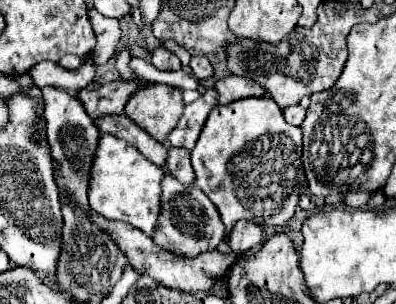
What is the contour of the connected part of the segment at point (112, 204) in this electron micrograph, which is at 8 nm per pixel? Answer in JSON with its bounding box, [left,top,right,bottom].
[88,133,164,235]

